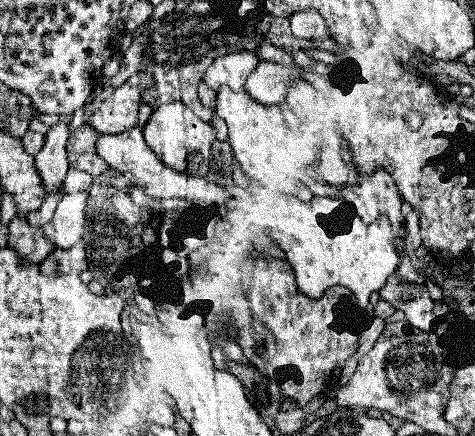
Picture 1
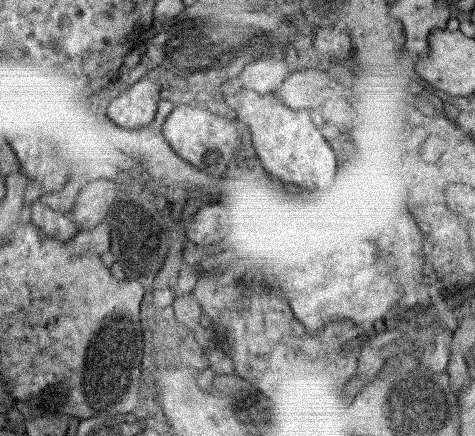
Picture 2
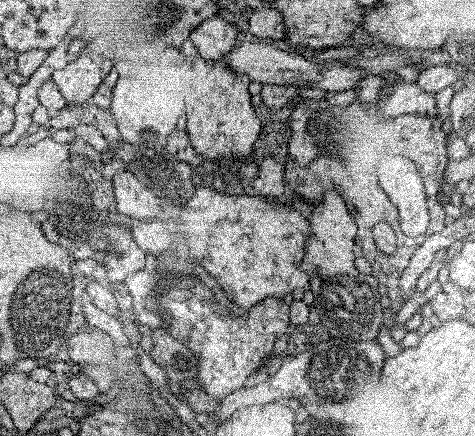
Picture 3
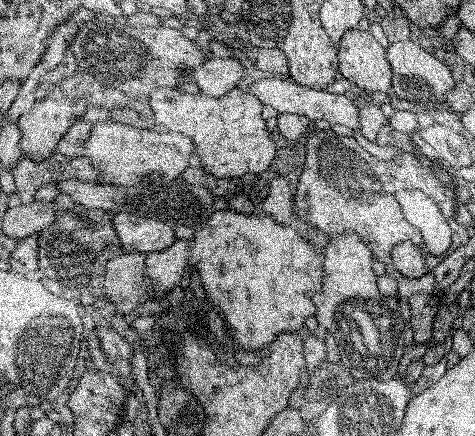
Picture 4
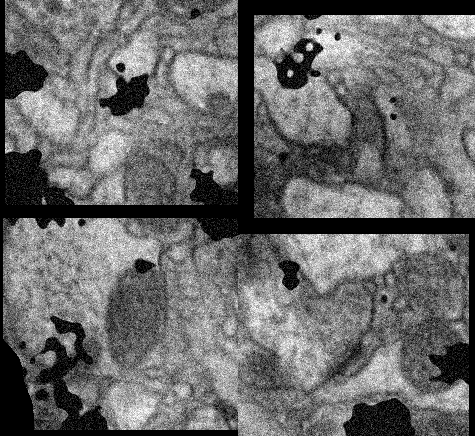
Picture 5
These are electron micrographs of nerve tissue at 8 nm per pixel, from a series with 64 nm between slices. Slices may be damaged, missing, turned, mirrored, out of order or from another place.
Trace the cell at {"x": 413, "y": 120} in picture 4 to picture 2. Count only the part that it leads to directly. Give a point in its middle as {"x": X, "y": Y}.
{"x": 469, "y": 124}

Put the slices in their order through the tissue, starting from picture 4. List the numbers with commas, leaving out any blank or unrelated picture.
4, 3, 5, 2, 1

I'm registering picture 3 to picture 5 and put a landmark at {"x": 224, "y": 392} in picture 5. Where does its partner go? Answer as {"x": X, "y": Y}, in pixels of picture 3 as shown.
{"x": 137, "y": 404}

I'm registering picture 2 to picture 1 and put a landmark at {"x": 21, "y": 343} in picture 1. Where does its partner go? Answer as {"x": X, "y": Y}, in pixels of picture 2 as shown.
{"x": 40, "y": 334}

